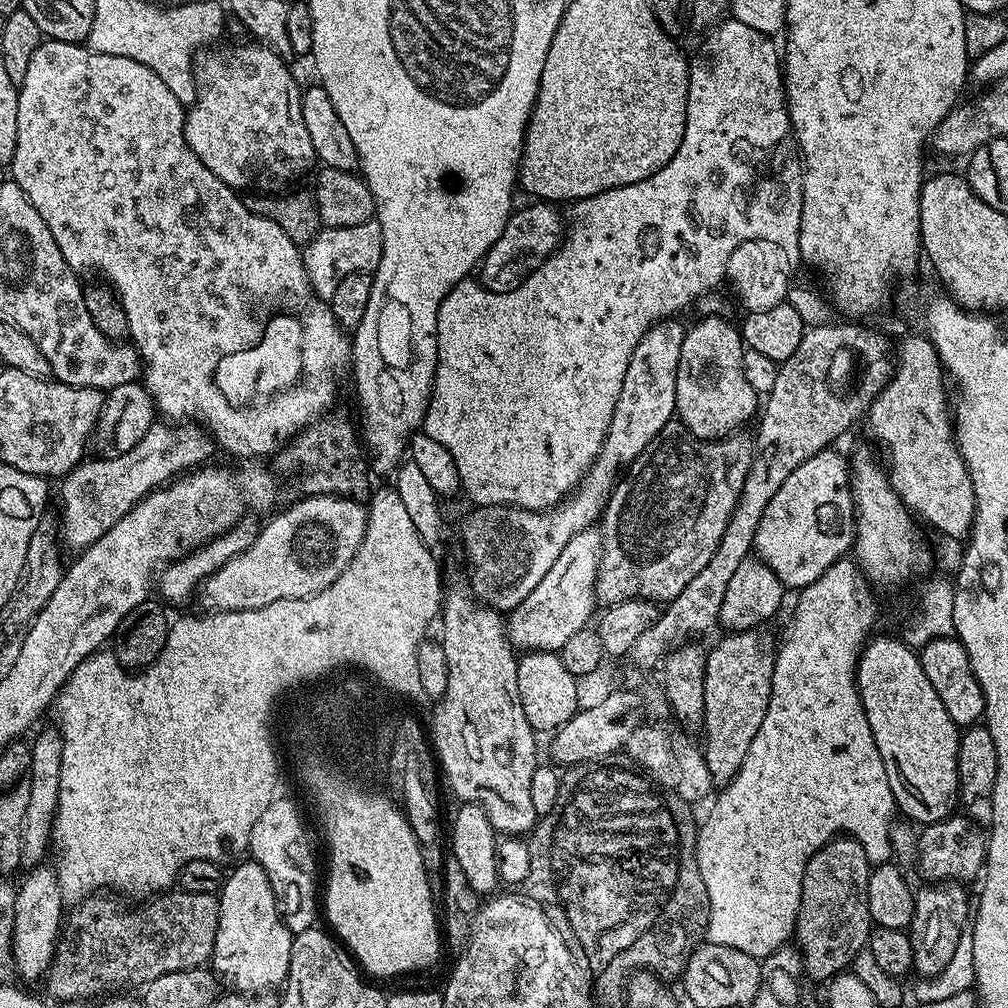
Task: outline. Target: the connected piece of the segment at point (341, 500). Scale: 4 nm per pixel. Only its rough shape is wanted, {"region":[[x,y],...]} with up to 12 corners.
{"region":[[304,496],[206,577],[201,609],[258,610],[326,590],[368,509]]}

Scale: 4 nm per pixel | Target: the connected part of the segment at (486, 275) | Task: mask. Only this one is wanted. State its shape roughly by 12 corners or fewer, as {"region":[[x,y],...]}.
{"region":[[548,202],[517,207],[478,268],[486,290],[509,292],[566,235]]}

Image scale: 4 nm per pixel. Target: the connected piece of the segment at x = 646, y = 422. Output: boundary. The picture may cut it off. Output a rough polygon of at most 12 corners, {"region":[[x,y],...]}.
{"region":[[686,331],[634,346],[604,446],[555,508],[464,524],[477,600],[501,614],[601,519],[622,470],[676,416]]}

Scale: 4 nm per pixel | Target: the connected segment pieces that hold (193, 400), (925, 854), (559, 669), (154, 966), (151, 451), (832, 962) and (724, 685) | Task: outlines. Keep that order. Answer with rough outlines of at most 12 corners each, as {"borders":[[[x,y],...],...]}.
{"borders":[[[44,38],[10,165],[232,456],[321,419],[349,333],[154,70]],[[953,814],[919,829],[914,863],[928,882],[985,871],[988,837]],[[555,652],[517,659],[518,698],[533,732],[581,707],[578,678]],[[169,890],[67,913],[54,999],[211,961],[215,895]],[[157,422],[126,454],[59,481],[62,540],[83,550],[135,504],[214,453]],[[866,850],[806,862],[794,940],[809,981],[851,969],[874,927]],[[764,630],[707,649],[702,751],[713,785],[742,766],[770,706]]]}

